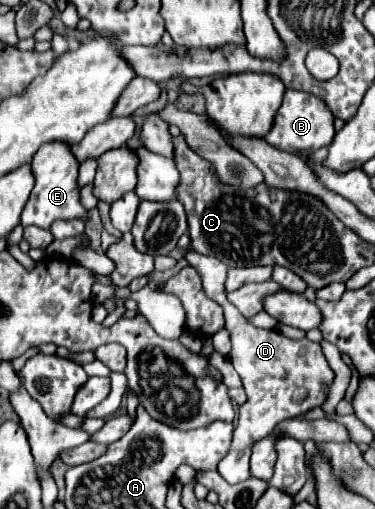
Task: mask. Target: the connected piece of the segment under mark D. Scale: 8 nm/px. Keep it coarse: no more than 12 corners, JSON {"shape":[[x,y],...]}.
{"shape":[[185,254],[223,306],[247,402],[217,466],[249,478],[251,446],[319,408],[335,372],[317,342],[251,326],[227,300],[227,266]]}

